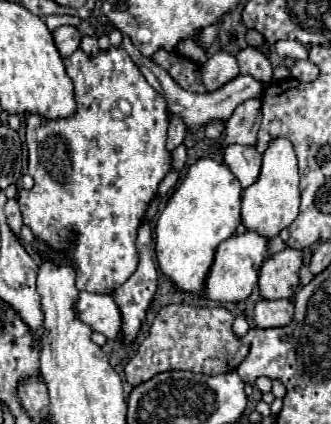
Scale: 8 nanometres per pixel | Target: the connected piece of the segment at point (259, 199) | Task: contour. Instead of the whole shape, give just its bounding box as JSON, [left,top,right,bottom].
[242,138,300,238]

